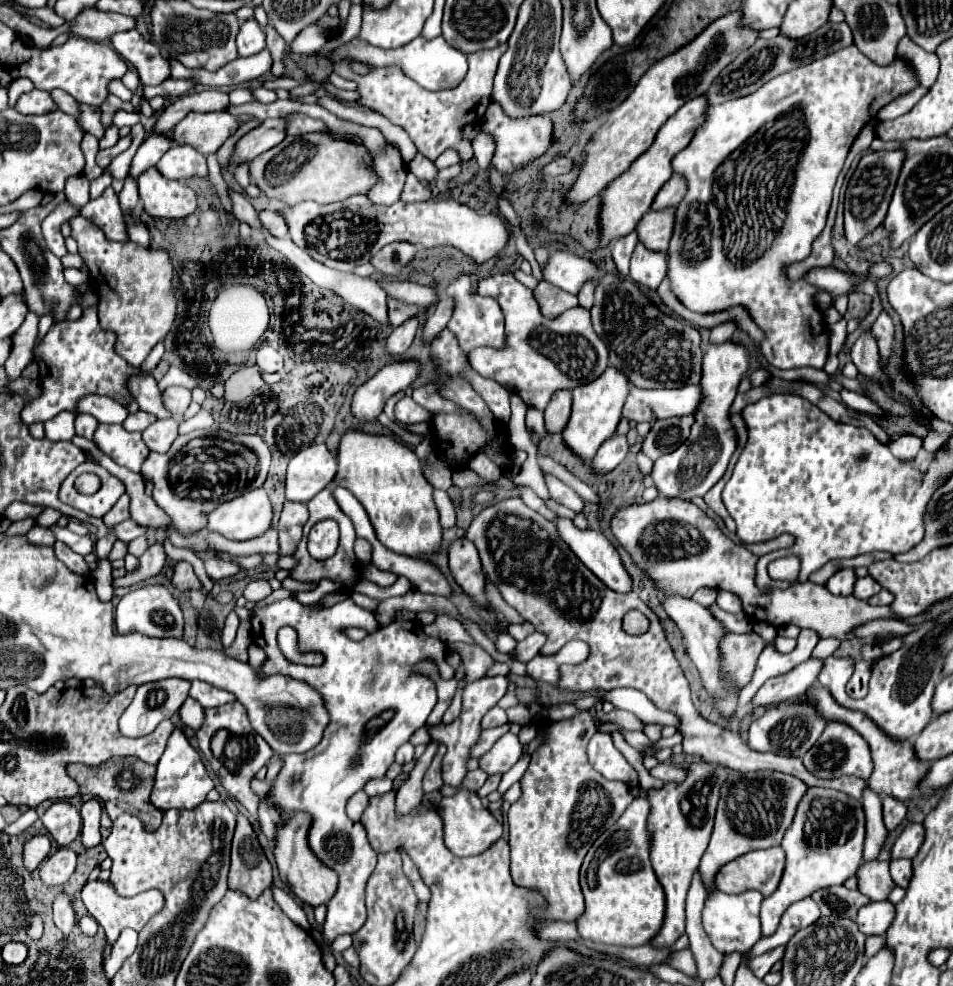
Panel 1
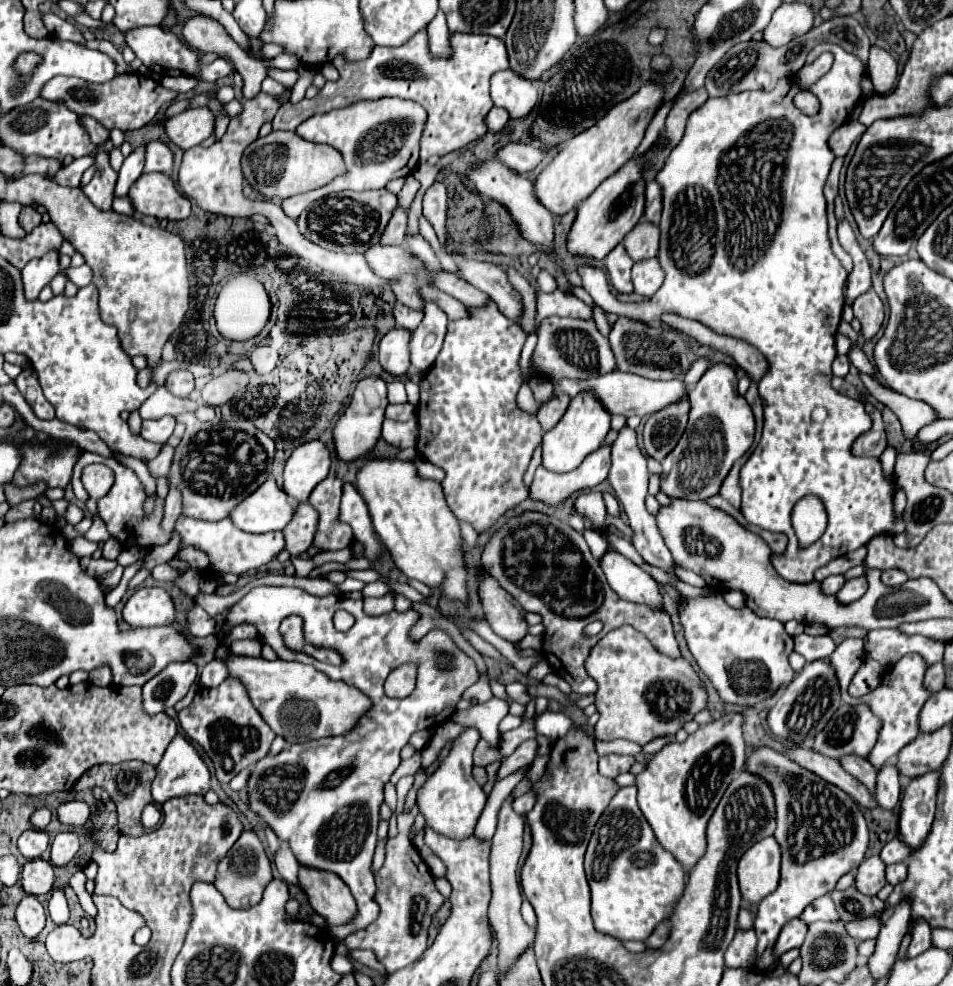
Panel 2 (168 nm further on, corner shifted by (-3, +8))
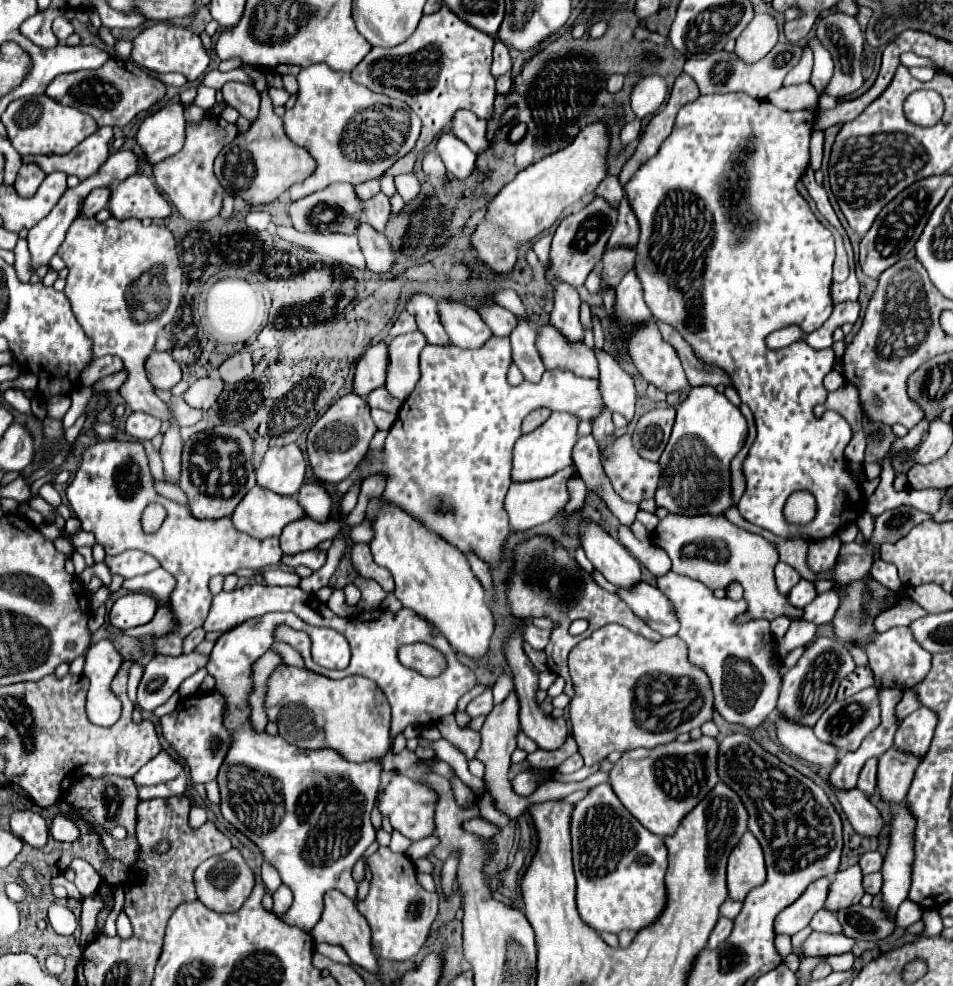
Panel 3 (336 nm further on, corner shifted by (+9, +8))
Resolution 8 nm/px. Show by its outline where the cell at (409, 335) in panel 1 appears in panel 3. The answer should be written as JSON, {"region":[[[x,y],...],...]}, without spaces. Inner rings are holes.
{"region":[[[378,341],[356,363],[354,393],[366,397],[372,389],[382,387],[386,371],[388,371],[388,345],[386,341]]]}

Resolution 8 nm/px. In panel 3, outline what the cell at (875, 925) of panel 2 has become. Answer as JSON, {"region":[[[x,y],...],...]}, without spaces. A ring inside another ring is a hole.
{"region":[[[812,933],[804,943],[804,955],[838,955],[848,953],[854,947],[854,939],[846,935],[824,935]]]}

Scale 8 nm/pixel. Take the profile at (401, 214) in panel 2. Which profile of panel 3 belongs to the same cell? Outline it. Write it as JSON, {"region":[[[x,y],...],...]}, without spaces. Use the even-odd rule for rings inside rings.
{"region":[[[378,193],[372,199],[368,199],[364,203],[364,219],[376,231],[384,231],[388,219],[390,219],[390,199],[384,193]]]}

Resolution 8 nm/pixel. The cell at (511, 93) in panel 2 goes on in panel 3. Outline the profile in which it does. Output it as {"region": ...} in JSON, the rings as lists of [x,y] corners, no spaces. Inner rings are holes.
{"region":[[[496,39],[496,45],[494,45],[494,61],[492,61],[492,77],[498,79],[506,73],[512,71],[512,61],[510,61],[510,53],[508,53],[508,47]]]}

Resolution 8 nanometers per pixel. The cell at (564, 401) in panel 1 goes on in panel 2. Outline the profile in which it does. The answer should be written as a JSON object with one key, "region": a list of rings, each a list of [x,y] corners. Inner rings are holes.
{"region":[[[558,395],[558,397],[552,397],[548,399],[540,409],[538,409],[538,421],[542,425],[542,431],[550,431],[558,421],[560,417],[566,413],[566,407],[568,407],[568,397],[566,395]]]}

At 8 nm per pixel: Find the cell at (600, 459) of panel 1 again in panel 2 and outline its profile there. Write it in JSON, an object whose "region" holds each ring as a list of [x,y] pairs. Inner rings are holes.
{"region":[[[608,447],[596,449],[572,473],[552,473],[538,467],[530,483],[530,499],[558,507],[572,495],[600,485],[608,477]]]}

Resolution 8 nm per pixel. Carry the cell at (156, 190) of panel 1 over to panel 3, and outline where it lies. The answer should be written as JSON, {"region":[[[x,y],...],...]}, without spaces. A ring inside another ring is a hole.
{"region":[[[142,173],[128,177],[126,181],[118,183],[112,189],[112,197],[108,209],[116,219],[154,219],[154,217],[168,217],[172,213],[170,203],[160,195],[152,179]]]}

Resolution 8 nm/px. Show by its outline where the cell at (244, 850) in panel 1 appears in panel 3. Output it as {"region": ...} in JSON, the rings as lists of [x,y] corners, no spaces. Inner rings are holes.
{"region":[[[230,849],[224,855],[216,855],[204,863],[198,865],[194,873],[194,883],[196,883],[196,893],[198,899],[212,911],[238,911],[242,903],[248,899],[254,887],[254,873],[250,871],[248,863],[244,861],[242,853],[238,849]]]}

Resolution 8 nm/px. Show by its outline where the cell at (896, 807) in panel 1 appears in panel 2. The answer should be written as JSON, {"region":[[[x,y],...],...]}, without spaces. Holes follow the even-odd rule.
{"region":[[[884,765],[876,777],[876,801],[882,809],[894,809],[900,801],[898,771],[894,765]]]}

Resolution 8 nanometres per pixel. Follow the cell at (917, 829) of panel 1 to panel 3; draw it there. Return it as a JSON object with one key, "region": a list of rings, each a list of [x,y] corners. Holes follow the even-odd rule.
{"region":[[[872,849],[872,851],[864,853],[862,859],[860,859],[860,867],[862,867],[862,873],[864,875],[880,871],[880,867],[882,867],[882,855],[880,855],[880,851]]]}

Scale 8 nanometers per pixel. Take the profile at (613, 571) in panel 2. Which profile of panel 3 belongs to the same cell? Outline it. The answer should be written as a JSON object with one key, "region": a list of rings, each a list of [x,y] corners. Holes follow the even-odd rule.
{"region":[[[640,581],[640,583],[634,583],[632,587],[618,587],[616,593],[642,621],[646,621],[662,637],[670,637],[678,633],[680,629],[678,619],[674,617],[674,611],[668,599],[658,587],[646,581]]]}

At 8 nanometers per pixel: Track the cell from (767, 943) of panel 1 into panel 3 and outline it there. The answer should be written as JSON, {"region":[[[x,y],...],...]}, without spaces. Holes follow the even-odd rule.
{"region":[[[824,907],[812,917],[810,927],[812,927],[814,931],[822,931],[822,933],[840,933],[840,931],[842,931],[836,915],[834,915],[832,911],[824,909]]]}

